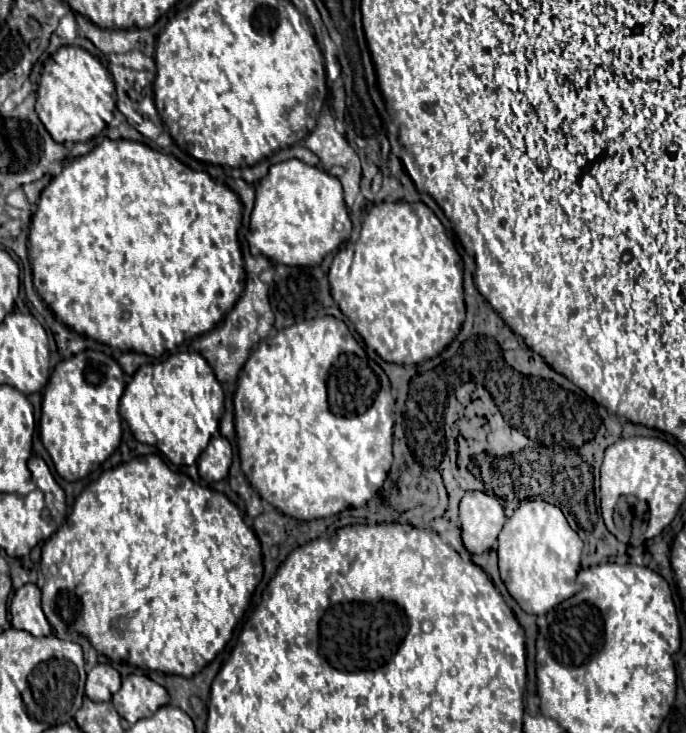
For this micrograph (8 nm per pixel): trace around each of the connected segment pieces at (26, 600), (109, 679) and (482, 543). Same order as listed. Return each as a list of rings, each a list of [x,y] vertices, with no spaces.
[[[35,584],[21,586],[11,600],[11,624],[33,636],[49,636],[51,624],[41,610],[41,590]]]
[[[97,664],[85,683],[85,695],[93,702],[109,702],[114,693],[121,687],[121,676],[108,664]]]
[[[465,492],[459,504],[463,544],[471,554],[491,550],[505,524],[505,512],[497,498],[485,492]]]

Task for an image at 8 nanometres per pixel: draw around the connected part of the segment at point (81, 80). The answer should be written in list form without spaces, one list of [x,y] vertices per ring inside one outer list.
[[[61,46],[45,64],[37,88],[37,116],[55,142],[87,142],[114,118],[115,84],[109,70],[79,46]]]

